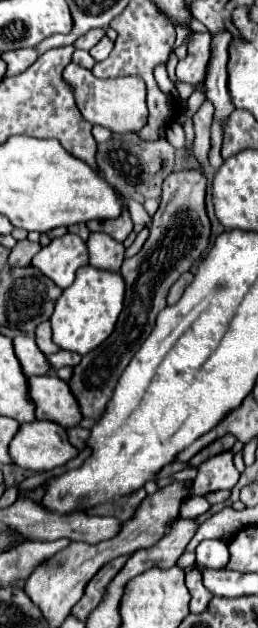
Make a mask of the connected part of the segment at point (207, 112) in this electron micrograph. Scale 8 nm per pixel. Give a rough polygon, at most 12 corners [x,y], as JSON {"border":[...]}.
{"border":[[212,105],[192,115],[194,155],[208,167]]}

